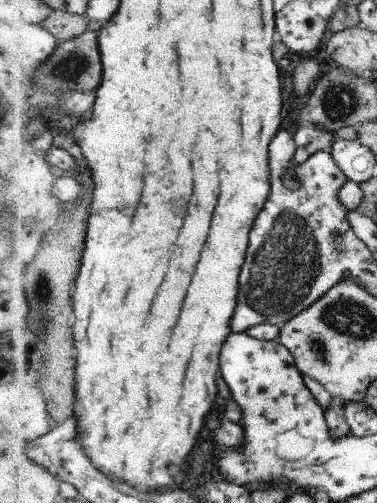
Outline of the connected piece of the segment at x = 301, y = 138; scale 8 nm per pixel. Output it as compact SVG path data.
M300 123L300 126L297 125L292 129L292 133L295 140L294 164L292 164L292 168L302 164L312 154L330 148L336 139L335 134L322 130L322 127L315 127L312 124Z

